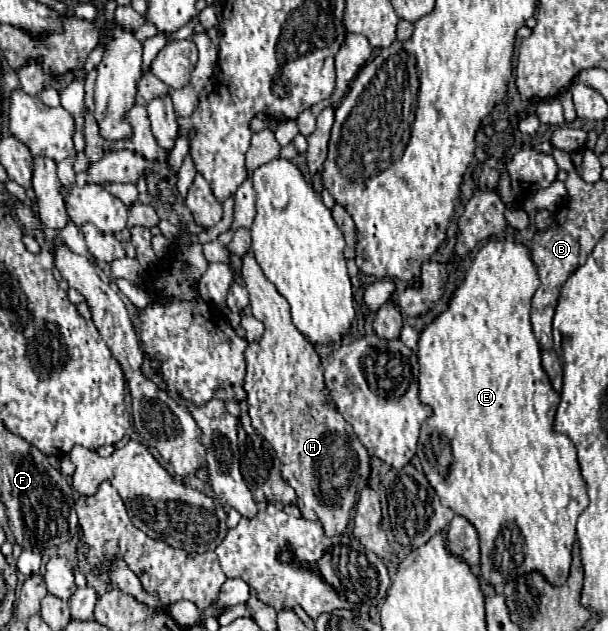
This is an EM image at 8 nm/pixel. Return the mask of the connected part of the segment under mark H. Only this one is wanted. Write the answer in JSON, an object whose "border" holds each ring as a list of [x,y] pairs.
{"border":[[[246,253],[242,259],[242,277],[246,283],[246,289],[250,293],[250,305],[252,315],[264,323],[266,331],[264,337],[248,345],[246,349],[246,401],[250,407],[250,419],[252,427],[258,435],[262,435],[272,449],[276,451],[276,457],[280,461],[282,479],[296,491],[298,495],[298,507],[302,511],[302,517],[308,521],[316,521],[322,525],[326,535],[354,535],[354,511],[358,503],[358,495],[362,487],[368,485],[370,475],[370,455],[366,447],[360,443],[360,439],[354,435],[354,429],[350,423],[344,421],[344,417],[338,413],[330,399],[330,391],[326,391],[324,385],[324,369],[322,361],[316,353],[316,349],[304,339],[304,335],[294,327],[290,317],[290,305],[286,299],[276,291],[276,287],[262,275],[262,269],[258,267],[254,253]]]}

